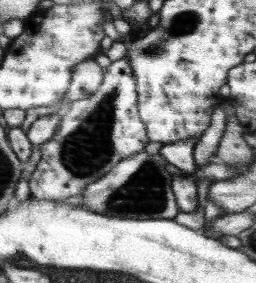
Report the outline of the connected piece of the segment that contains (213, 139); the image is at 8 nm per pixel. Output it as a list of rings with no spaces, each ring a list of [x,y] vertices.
[[[219,105],[213,111],[211,125],[199,137],[193,151],[195,165],[199,168],[209,165],[209,160],[216,155],[226,126],[226,111],[224,111],[223,107]]]

